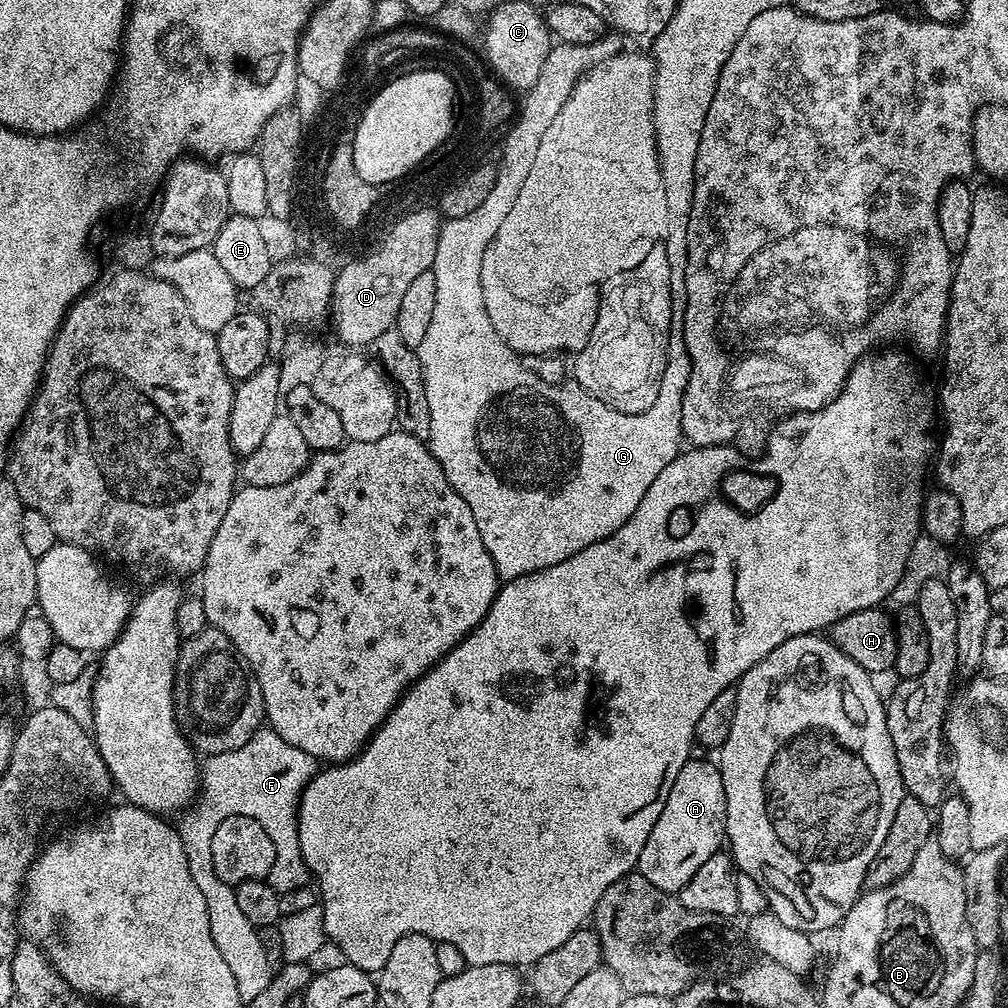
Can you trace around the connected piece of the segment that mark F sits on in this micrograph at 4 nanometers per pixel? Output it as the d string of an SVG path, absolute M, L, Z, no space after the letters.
M261 726L246 746L208 756L205 761L200 769L198 795L191 807L179 817L178 823L180 841L190 866L190 878L196 876L196 860L212 860L210 838L214 838L219 823L227 817L244 816L254 818L274 845L274 866L266 877L269 886L280 896L290 890L307 887L311 872L301 856L297 816L304 788L316 777L318 762L306 754L306 750L290 746L286 738L267 726Z

